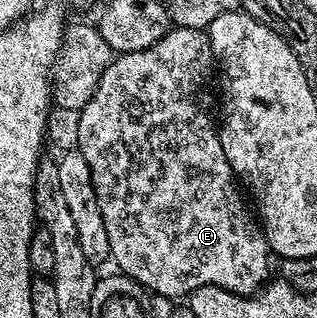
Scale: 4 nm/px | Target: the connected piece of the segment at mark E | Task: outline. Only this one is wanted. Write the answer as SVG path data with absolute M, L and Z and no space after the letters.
M172 27L168 29L164 37L157 39L149 47L145 47L145 51L121 53L111 60L105 67L89 103L85 103L85 107L78 110L77 113L79 126L75 129L76 142L74 141L74 144L79 153L85 155L85 163L89 163L89 171L93 175L97 207L101 207L101 219L105 219L105 231L109 234L110 260L119 264L118 272L120 274L139 282L144 290L152 289L152 294L168 299L186 298L195 289L206 285L216 285L222 289L244 295L254 294L268 280L267 268L270 267L271 261L273 262L273 254L267 245L267 238L263 235L260 222L252 214L251 218L247 214L246 207L243 206L244 194L241 192L237 178L222 151L216 122L211 119L211 97L205 92L211 67L213 68L213 58L206 32L201 29Z

